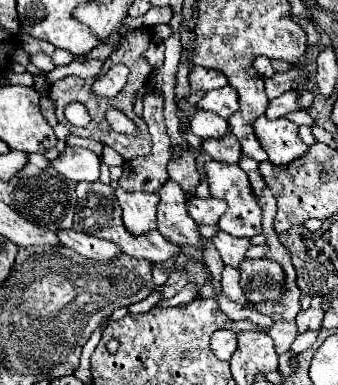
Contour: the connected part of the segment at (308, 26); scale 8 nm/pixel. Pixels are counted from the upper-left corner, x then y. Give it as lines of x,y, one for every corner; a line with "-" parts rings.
294,16
294,20
298,20
298,24
304,28
304,32
308,34
308,46
314,46
318,40
320,40
320,36
318,36
318,32
316,32
316,28
312,26
312,22
310,20
304,20
304,18
300,18
300,16

